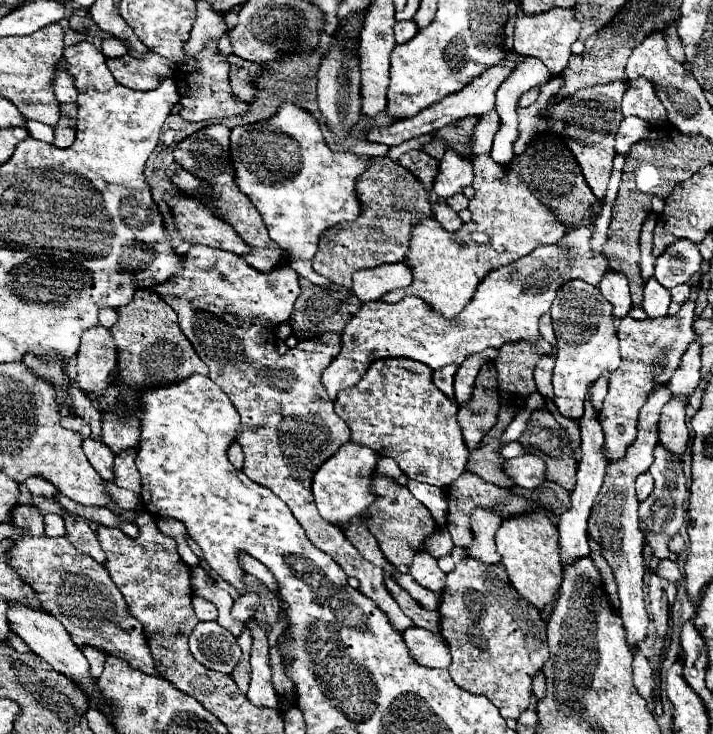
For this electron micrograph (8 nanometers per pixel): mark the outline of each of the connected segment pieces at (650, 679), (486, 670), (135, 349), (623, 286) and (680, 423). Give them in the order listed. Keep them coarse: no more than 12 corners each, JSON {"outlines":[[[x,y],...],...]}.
{"outlines":[[[640,648],[634,650],[634,686],[646,698],[654,690],[652,668]],[[450,556],[438,608],[460,688],[530,706],[546,624],[502,564]],[[154,290],[116,308],[114,454],[138,446],[140,396],[208,366]],[[608,270],[600,292],[620,320],[632,310],[624,274]],[[682,398],[660,416],[660,444],[680,458],[690,440]]]}

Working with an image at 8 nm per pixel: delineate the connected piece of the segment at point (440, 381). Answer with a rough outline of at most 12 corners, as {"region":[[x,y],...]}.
{"region":[[458,366],[434,370],[434,384],[442,394],[454,398],[454,382]]}

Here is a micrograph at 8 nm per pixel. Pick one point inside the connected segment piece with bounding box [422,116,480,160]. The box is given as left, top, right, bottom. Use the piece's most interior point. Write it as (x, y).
(456, 136)

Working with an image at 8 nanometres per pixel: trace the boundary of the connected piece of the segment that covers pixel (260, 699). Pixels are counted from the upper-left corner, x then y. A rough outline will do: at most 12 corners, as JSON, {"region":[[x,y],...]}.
{"region":[[252,626],[252,680],[246,696],[276,708],[264,626]]}

